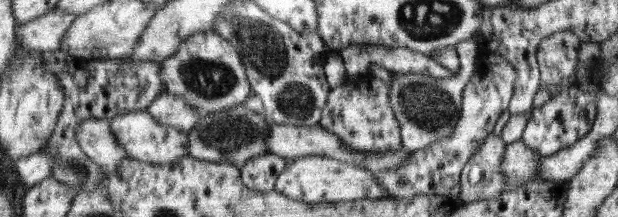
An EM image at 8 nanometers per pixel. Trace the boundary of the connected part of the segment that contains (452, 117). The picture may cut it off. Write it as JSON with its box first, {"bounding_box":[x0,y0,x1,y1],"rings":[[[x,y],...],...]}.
{"bounding_box":[391,39,485,152],"rings":[[[476,39],[464,40],[455,47],[460,70],[452,77],[436,78],[423,74],[391,74],[391,105],[402,130],[403,148],[408,152],[428,148],[455,131],[462,113],[463,90],[485,52]]]}

